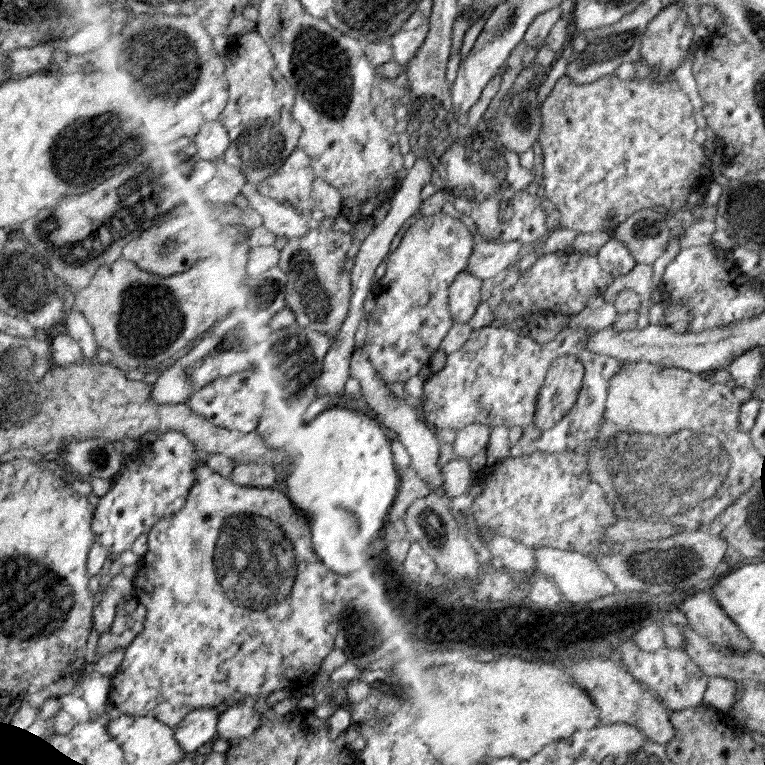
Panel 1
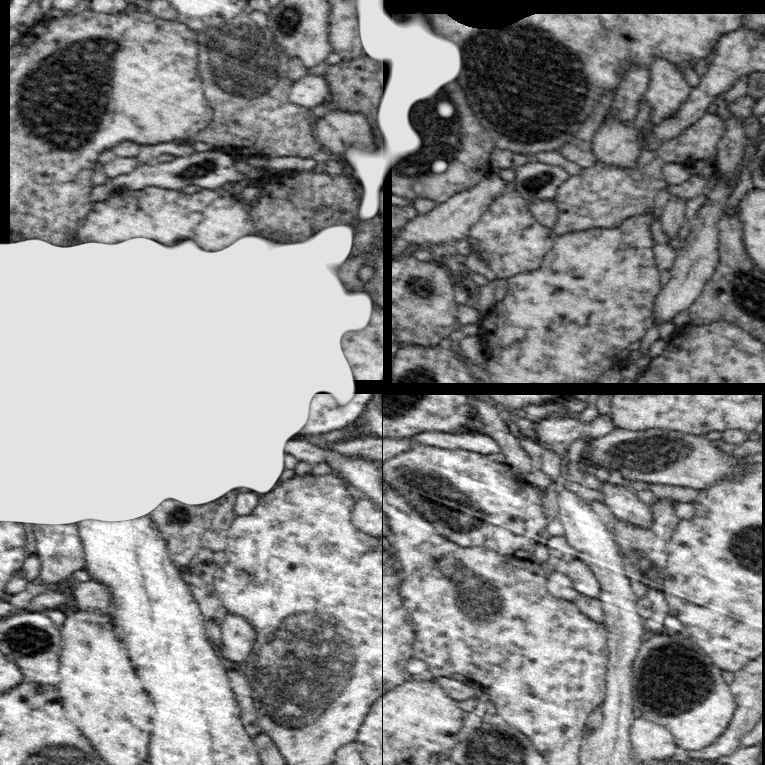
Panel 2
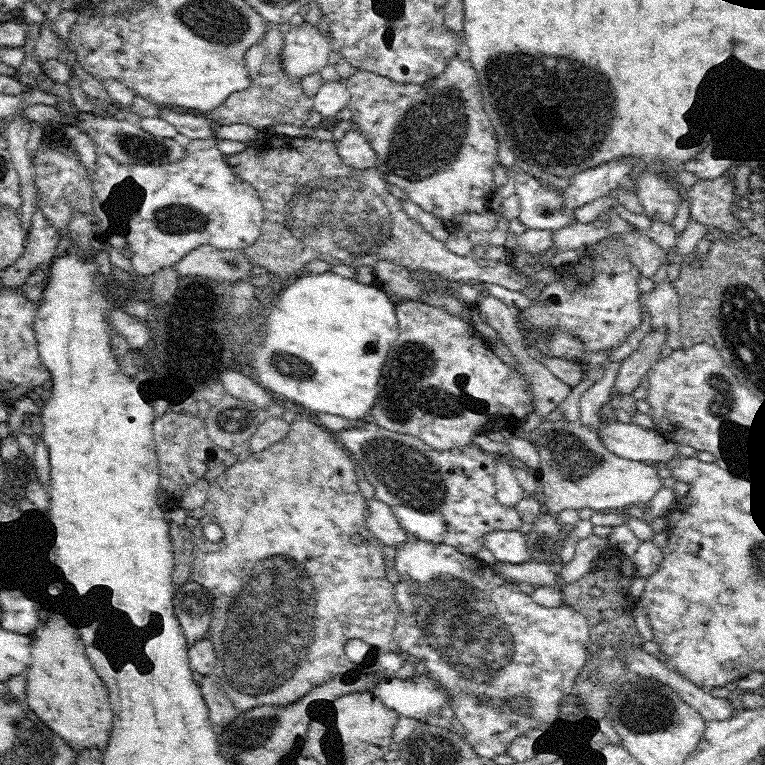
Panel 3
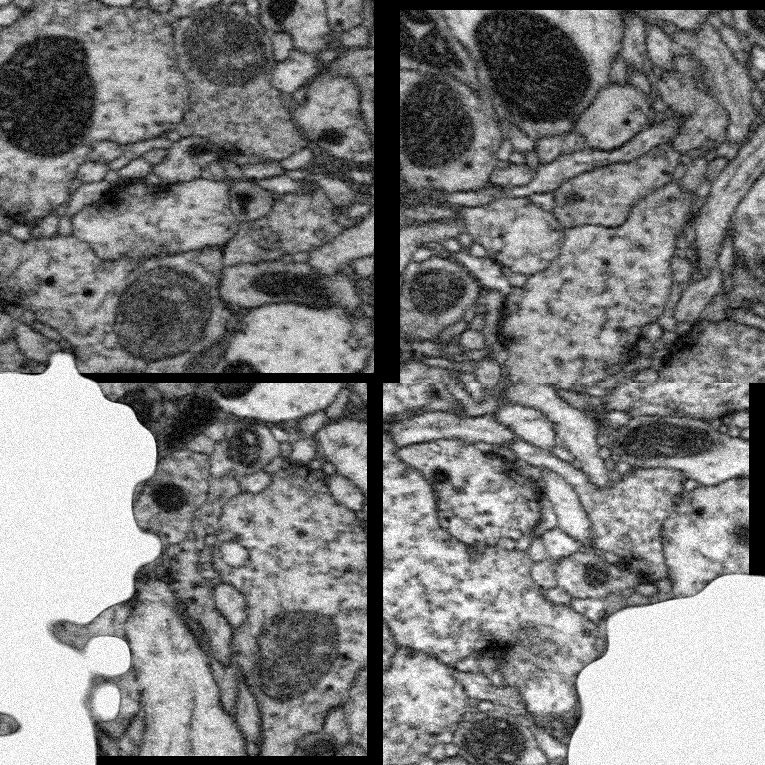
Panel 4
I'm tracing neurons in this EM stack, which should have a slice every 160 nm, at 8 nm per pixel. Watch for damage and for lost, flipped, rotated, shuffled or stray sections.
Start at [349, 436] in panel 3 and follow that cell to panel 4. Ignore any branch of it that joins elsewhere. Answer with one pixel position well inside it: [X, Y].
[481, 498]

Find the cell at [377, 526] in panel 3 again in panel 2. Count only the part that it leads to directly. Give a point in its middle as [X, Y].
[367, 516]

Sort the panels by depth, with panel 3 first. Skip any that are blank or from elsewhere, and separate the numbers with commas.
3, 2, 4, 1

